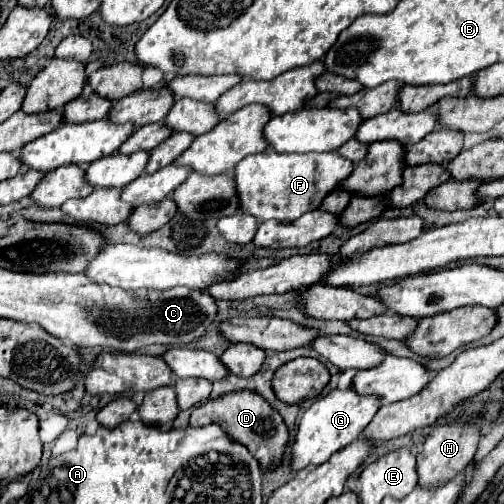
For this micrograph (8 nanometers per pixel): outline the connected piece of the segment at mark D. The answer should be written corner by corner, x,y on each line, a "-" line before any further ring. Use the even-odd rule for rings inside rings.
249,389
231,391
203,403
201,407
195,407
191,413
191,427
205,427
209,423
219,423
223,431
229,433
229,437
247,445
253,457
261,463
263,471
279,467
283,451
289,441
289,433
281,415
275,409
271,409
271,405
265,399
261,399
261,395
257,395
255,391

